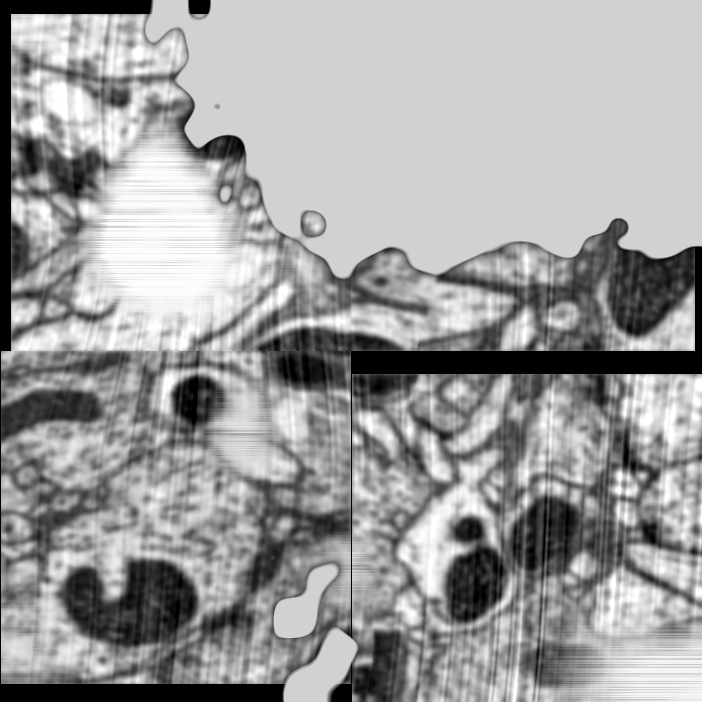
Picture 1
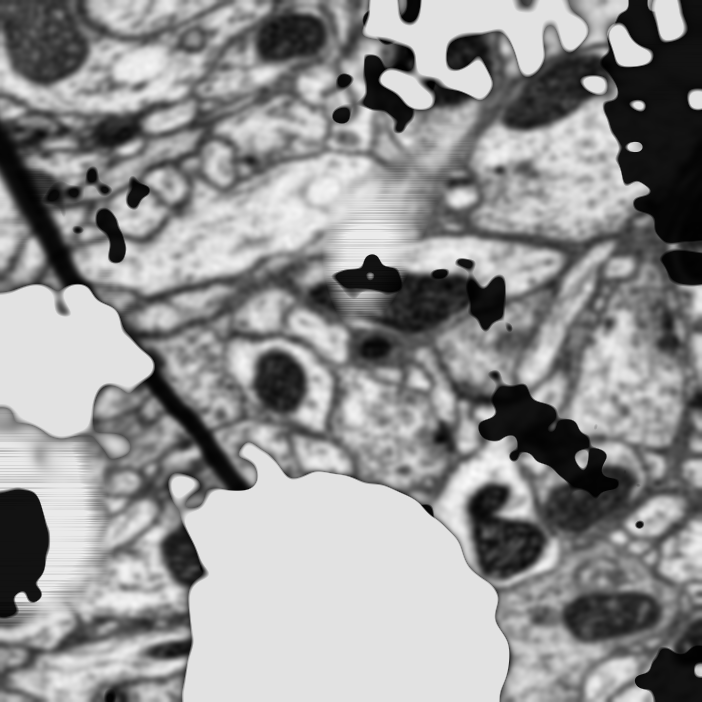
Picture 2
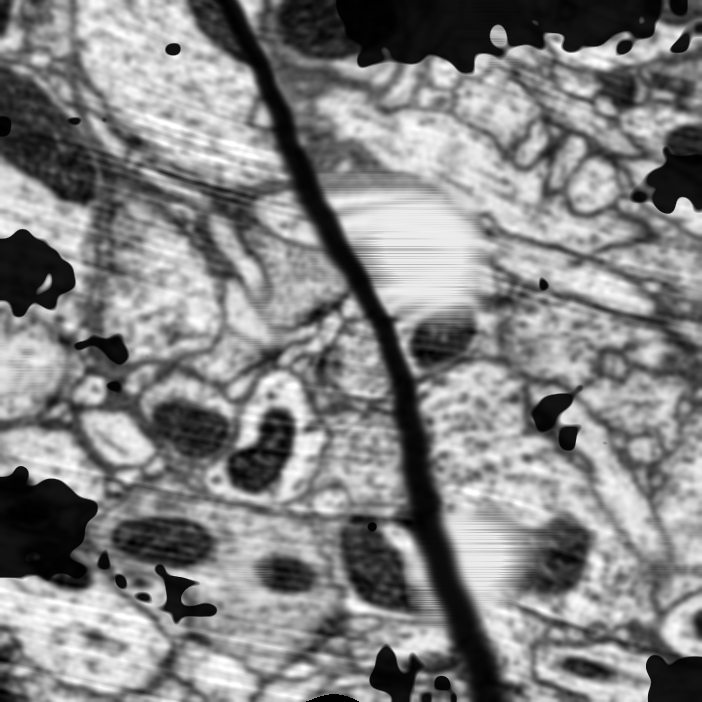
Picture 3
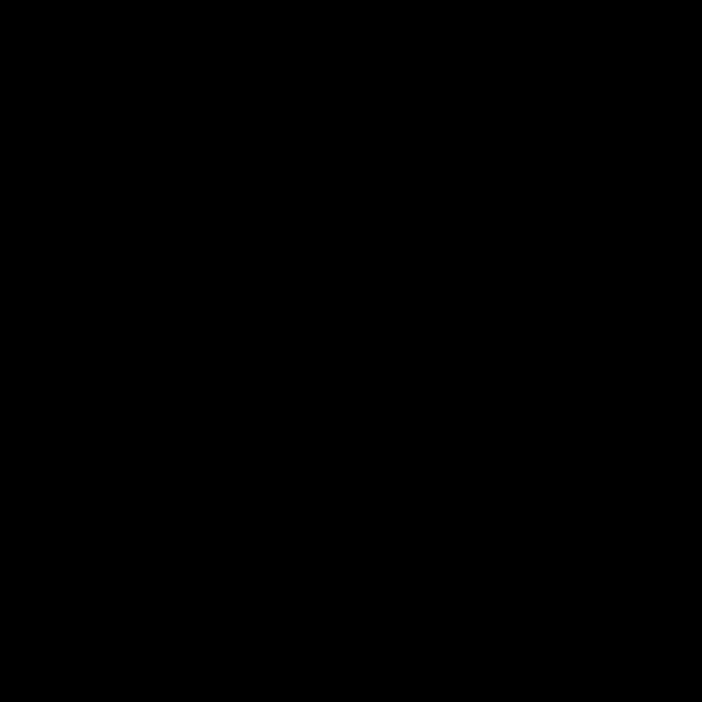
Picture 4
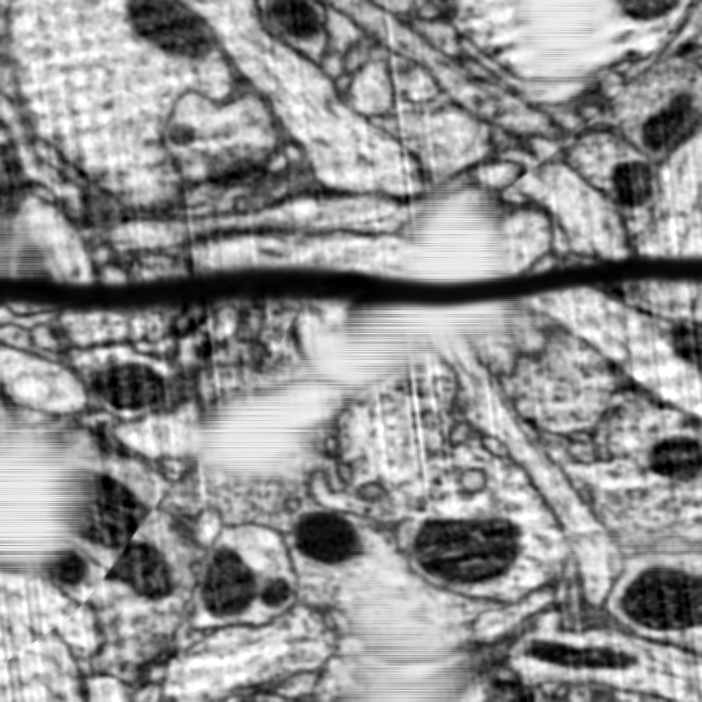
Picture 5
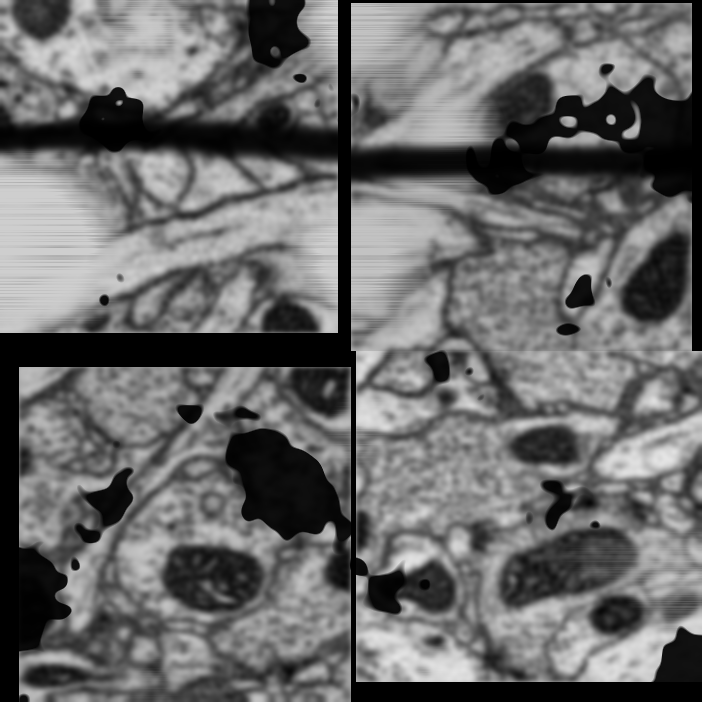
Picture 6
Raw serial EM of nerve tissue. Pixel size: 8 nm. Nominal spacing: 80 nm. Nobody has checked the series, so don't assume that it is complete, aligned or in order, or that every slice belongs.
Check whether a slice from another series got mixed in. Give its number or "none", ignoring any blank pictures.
none

